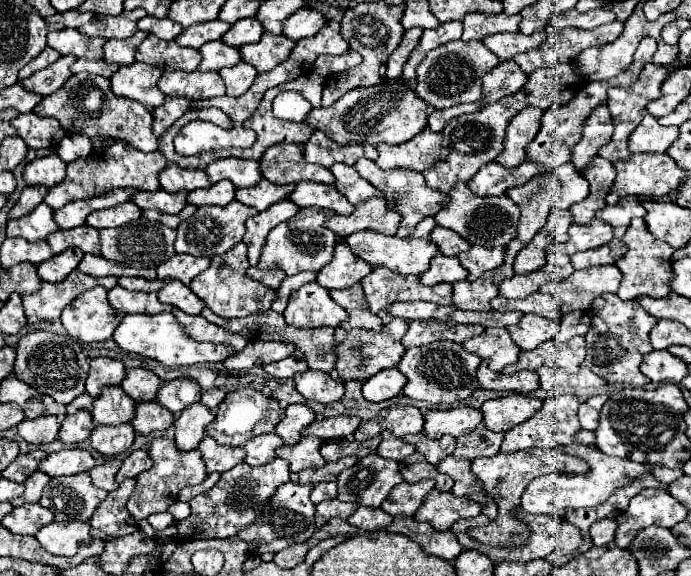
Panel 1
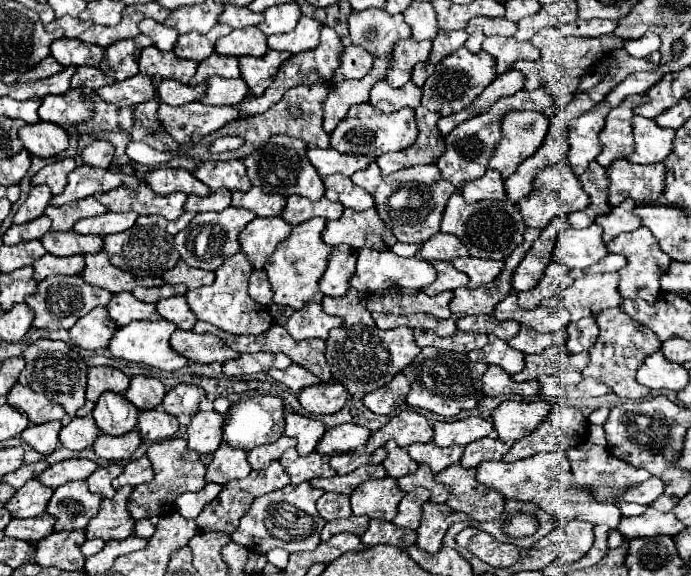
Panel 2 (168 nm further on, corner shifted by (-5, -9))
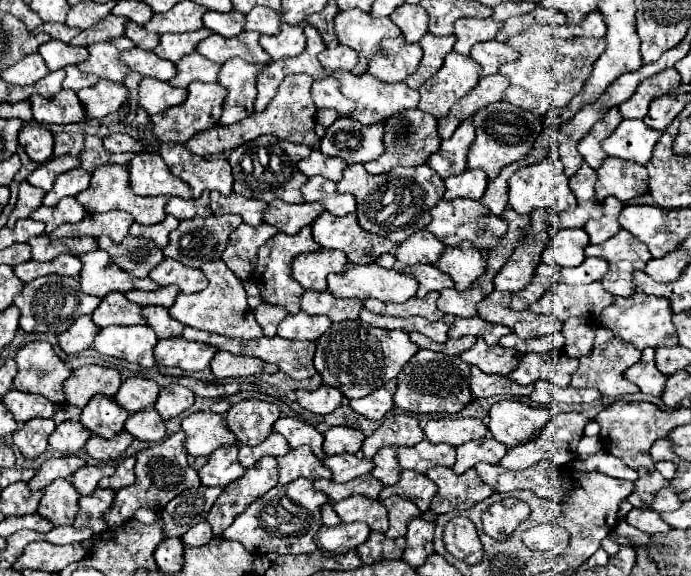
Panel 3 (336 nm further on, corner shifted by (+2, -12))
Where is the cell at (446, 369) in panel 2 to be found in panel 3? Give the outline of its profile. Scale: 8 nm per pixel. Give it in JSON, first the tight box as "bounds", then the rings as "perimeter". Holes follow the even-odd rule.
{"bounds":[394,350,470,414],"perimeter":[[[420,350],[398,374],[398,390],[394,394],[394,404],[402,410],[414,412],[414,414],[456,414],[460,412],[470,400],[470,366],[462,362],[458,356],[446,356],[432,350]],[[424,400],[424,410],[422,410]]]}

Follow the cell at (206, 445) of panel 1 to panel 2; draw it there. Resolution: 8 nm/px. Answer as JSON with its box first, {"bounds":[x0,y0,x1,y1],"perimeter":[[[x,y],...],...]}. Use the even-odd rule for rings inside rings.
{"bounds":[207,443,251,485],"perimeter":[[[221,443],[213,453],[213,461],[207,465],[207,481],[225,485],[233,479],[241,479],[251,471],[247,453],[243,449],[233,449],[227,443]]]}

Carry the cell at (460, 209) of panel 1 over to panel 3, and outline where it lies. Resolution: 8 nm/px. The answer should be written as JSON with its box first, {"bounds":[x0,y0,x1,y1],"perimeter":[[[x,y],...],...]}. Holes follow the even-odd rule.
{"bounds":[426,200,508,252],"perimeter":[[[440,200],[430,214],[432,222],[426,226],[426,230],[430,230],[446,246],[458,246],[462,240],[470,240],[476,248],[480,248],[480,252],[488,252],[490,248],[500,244],[500,238],[506,234],[508,228],[508,224],[500,216],[494,216],[476,200]]]}

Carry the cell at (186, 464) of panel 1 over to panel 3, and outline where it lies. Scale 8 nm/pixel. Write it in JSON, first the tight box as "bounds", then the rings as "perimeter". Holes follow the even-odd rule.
{"bounds":[104,432,200,528],"perimeter":[[[176,432],[168,436],[162,444],[150,446],[146,450],[140,450],[136,454],[136,482],[130,488],[116,490],[114,504],[110,506],[110,512],[106,512],[104,520],[110,528],[120,526],[122,522],[130,520],[138,508],[150,508],[154,512],[160,512],[174,496],[182,494],[184,490],[198,488],[200,486],[200,476],[194,468],[188,466],[188,452],[184,446],[184,432]]]}

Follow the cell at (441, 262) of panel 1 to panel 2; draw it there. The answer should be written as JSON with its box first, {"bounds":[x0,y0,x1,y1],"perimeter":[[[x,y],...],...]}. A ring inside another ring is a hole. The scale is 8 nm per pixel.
{"bounds":[425,261,469,295],"perimeter":[[[433,261],[435,269],[437,269],[437,279],[425,289],[427,295],[437,295],[441,291],[453,291],[457,287],[467,287],[469,277],[465,277],[465,273],[457,271],[449,261]]]}

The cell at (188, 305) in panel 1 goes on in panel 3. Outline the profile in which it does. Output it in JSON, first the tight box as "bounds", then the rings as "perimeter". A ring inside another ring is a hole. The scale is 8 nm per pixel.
{"bounds":[142,306,184,338],"perimeter":[[[144,306],[142,308],[142,318],[146,320],[146,324],[156,332],[156,336],[162,338],[174,338],[174,336],[182,336],[184,324],[178,324],[174,318],[170,318],[168,310],[162,306]]]}

